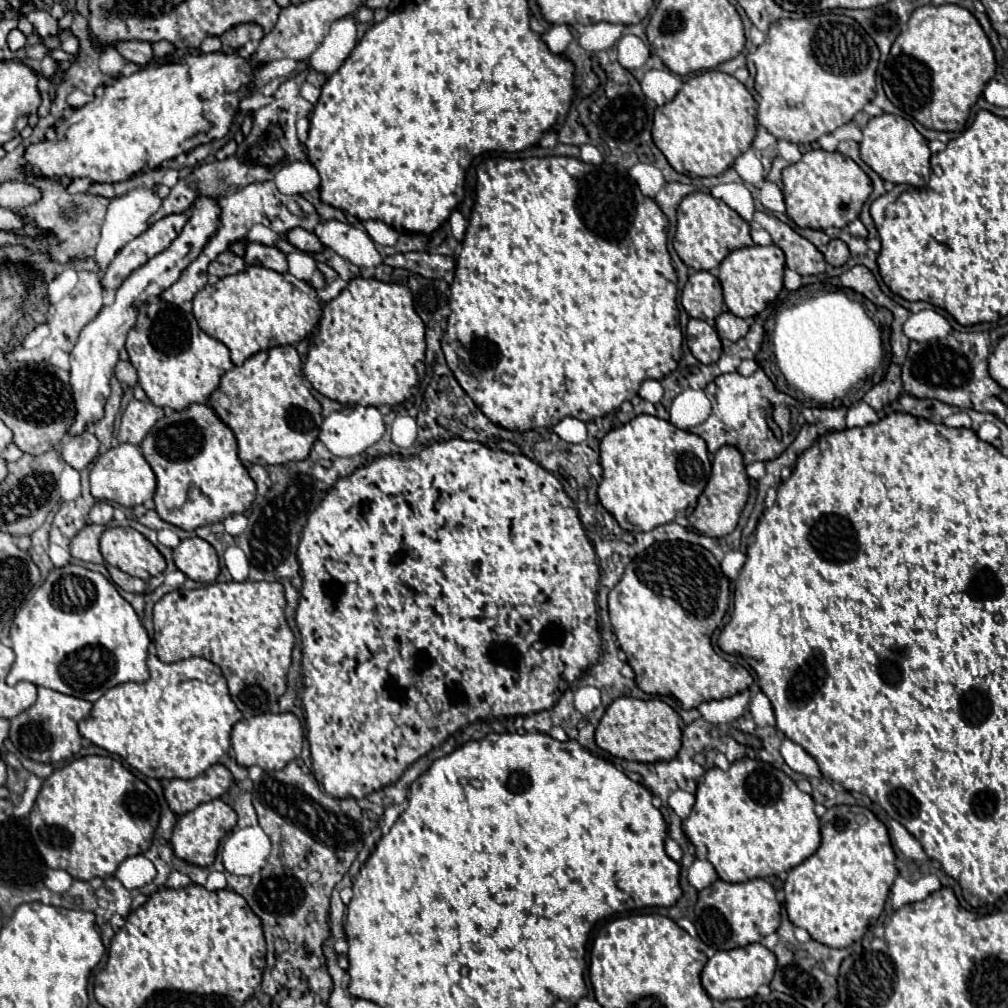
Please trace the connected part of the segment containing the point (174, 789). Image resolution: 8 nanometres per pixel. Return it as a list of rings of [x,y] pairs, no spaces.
[[[213,764],[209,770],[191,780],[169,780],[165,786],[165,800],[173,814],[183,816],[197,804],[215,800],[227,792],[233,776],[223,764]]]

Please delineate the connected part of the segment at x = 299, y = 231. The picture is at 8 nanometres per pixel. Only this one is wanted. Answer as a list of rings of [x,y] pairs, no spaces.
[[[293,228],[289,234],[287,234],[287,240],[297,246],[299,250],[303,252],[309,252],[309,254],[317,254],[317,252],[323,252],[323,244],[321,240],[313,234],[313,232],[307,232],[303,228]]]

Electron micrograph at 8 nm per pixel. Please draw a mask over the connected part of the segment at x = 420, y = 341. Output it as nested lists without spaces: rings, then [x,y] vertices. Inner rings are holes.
[[[373,278],[349,280],[349,286],[323,306],[323,316],[303,364],[303,376],[319,394],[341,404],[393,406],[417,392],[421,378],[425,376],[425,326],[413,308],[409,288]]]

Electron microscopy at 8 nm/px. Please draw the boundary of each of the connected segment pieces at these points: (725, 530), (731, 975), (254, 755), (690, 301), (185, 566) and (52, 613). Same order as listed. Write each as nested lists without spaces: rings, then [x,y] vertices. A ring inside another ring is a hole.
[[[723,446],[715,454],[711,476],[707,480],[707,486],[705,486],[703,494],[699,496],[697,508],[689,516],[689,526],[703,536],[711,536],[711,538],[727,536],[729,532],[735,530],[739,514],[741,514],[741,510],[747,502],[747,496],[749,496],[749,480],[747,480],[747,474],[745,474],[741,452],[737,448]]]
[[[749,944],[745,948],[733,948],[727,952],[715,952],[713,958],[709,958],[709,962],[705,964],[703,972],[701,972],[701,984],[705,988],[705,992],[719,1002],[731,1000],[731,998],[751,998],[757,994],[759,986],[769,984],[775,972],[777,960],[775,954],[771,950],[767,950],[763,944]]]
[[[261,714],[243,718],[231,732],[231,748],[239,766],[259,766],[263,770],[279,770],[301,754],[303,728],[295,714]]]
[[[693,272],[681,292],[681,304],[691,318],[713,324],[723,312],[723,292],[711,272]]]
[[[187,538],[173,550],[175,566],[195,582],[215,582],[219,574],[219,558],[213,546],[201,538]]]
[[[67,564],[49,572],[47,580],[16,610],[11,626],[15,662],[7,684],[25,680],[61,694],[99,700],[109,688],[123,682],[145,682],[149,636],[127,600],[99,572]]]

